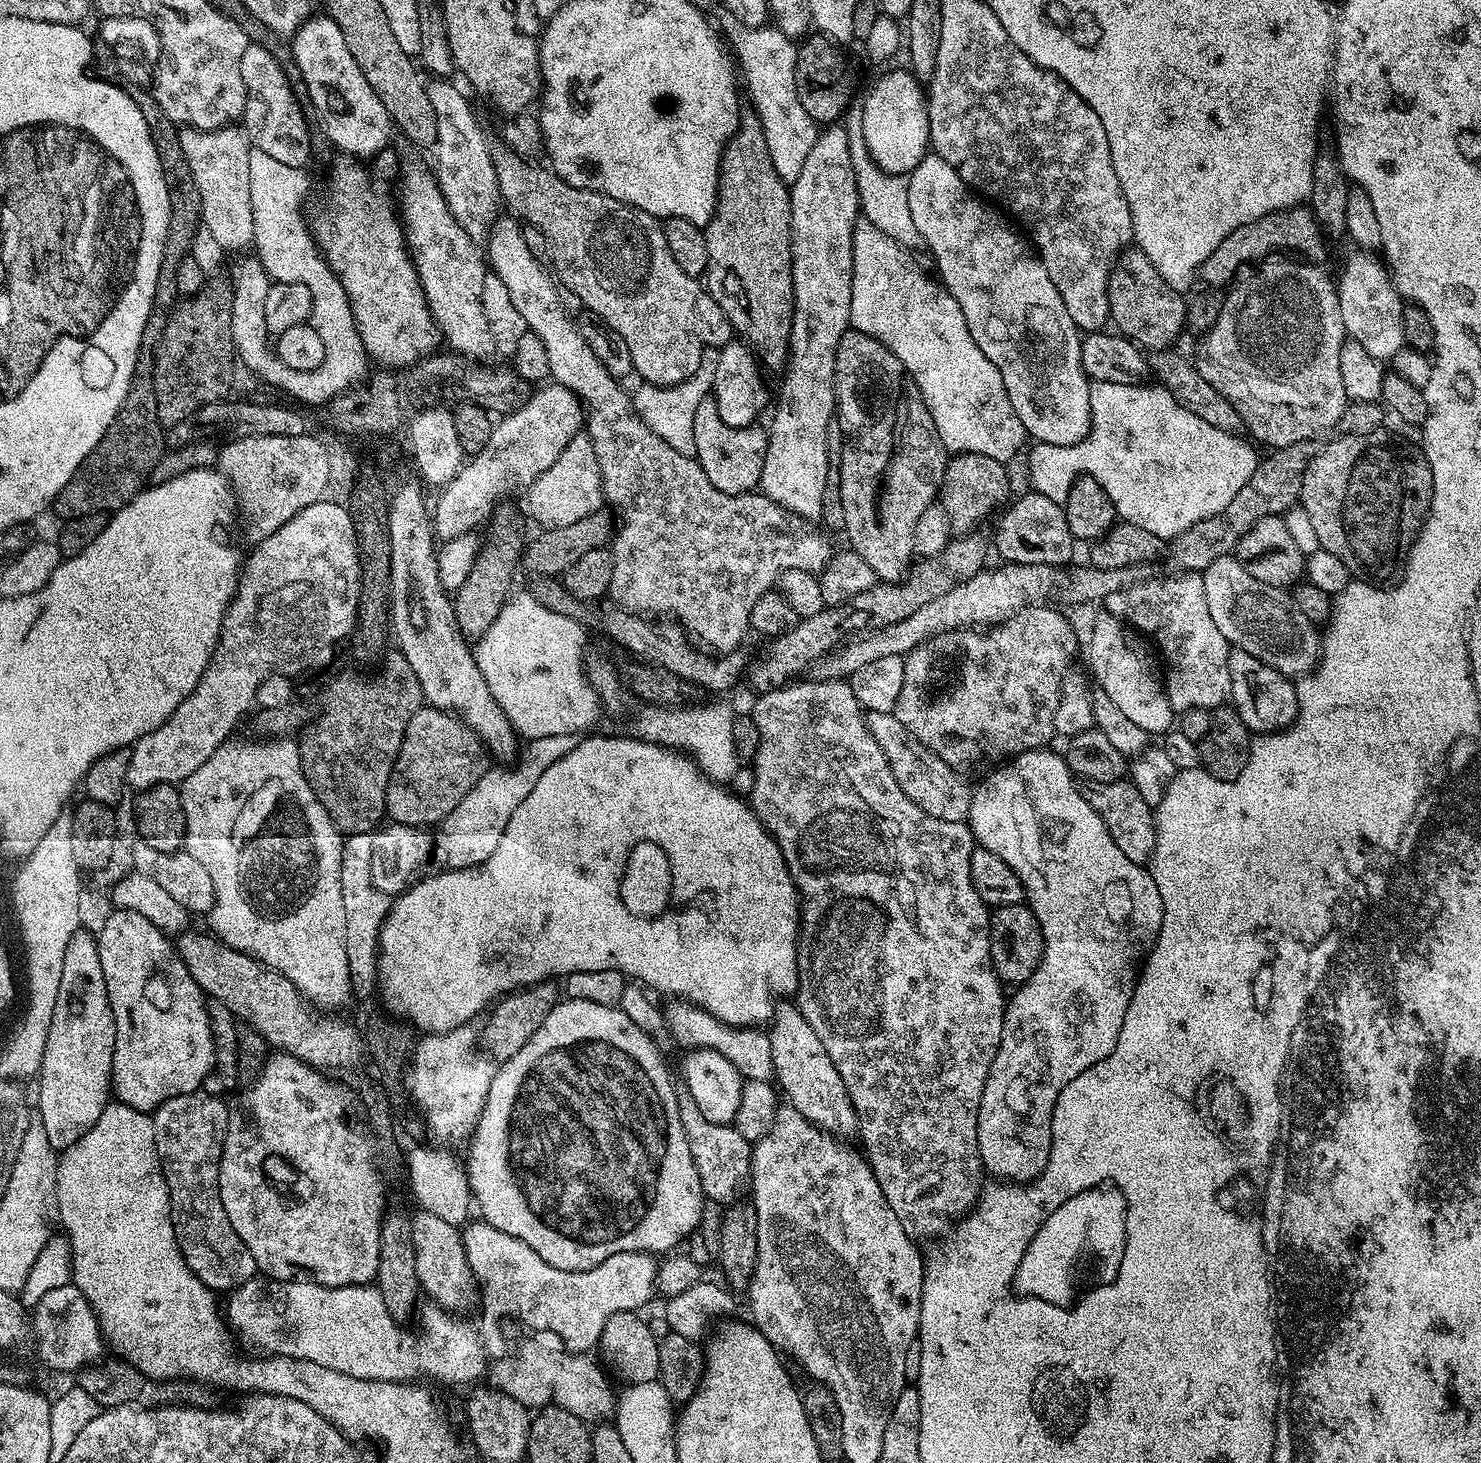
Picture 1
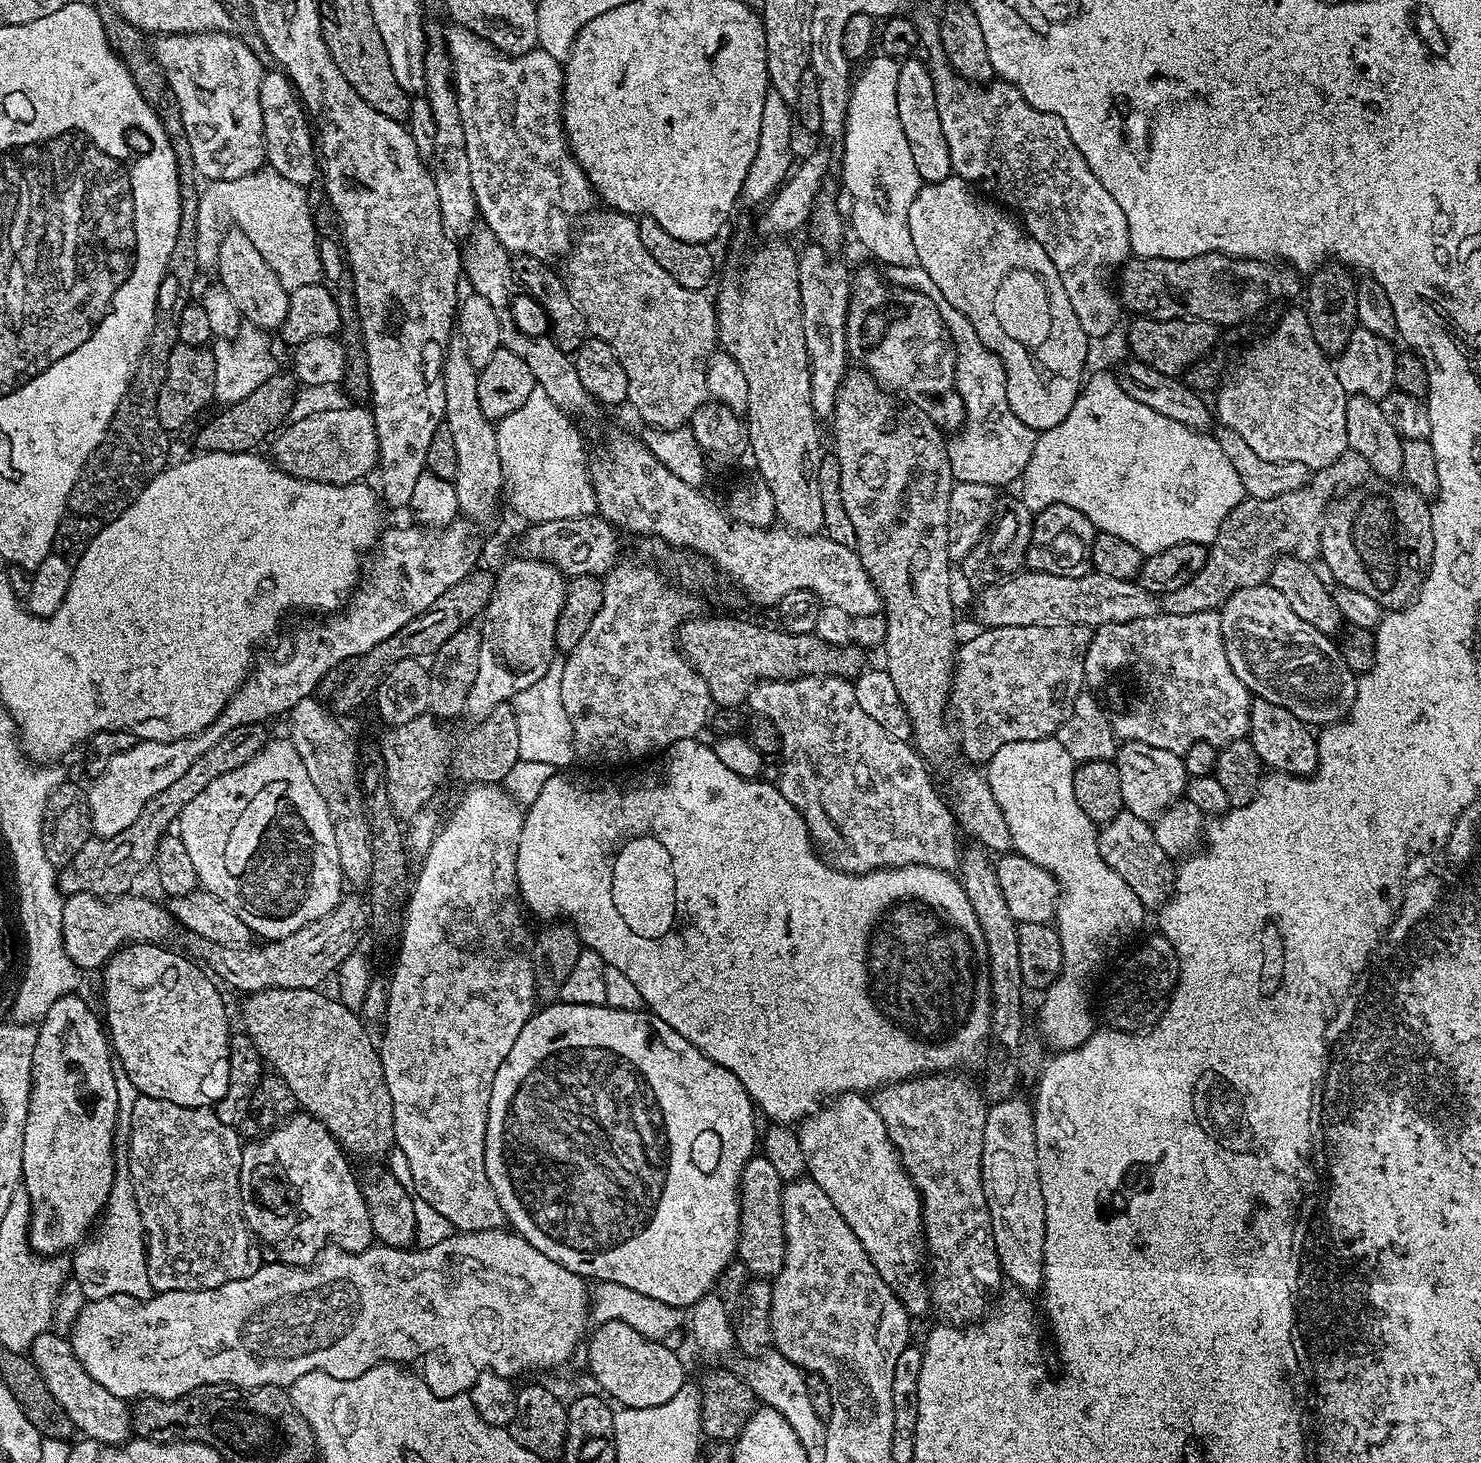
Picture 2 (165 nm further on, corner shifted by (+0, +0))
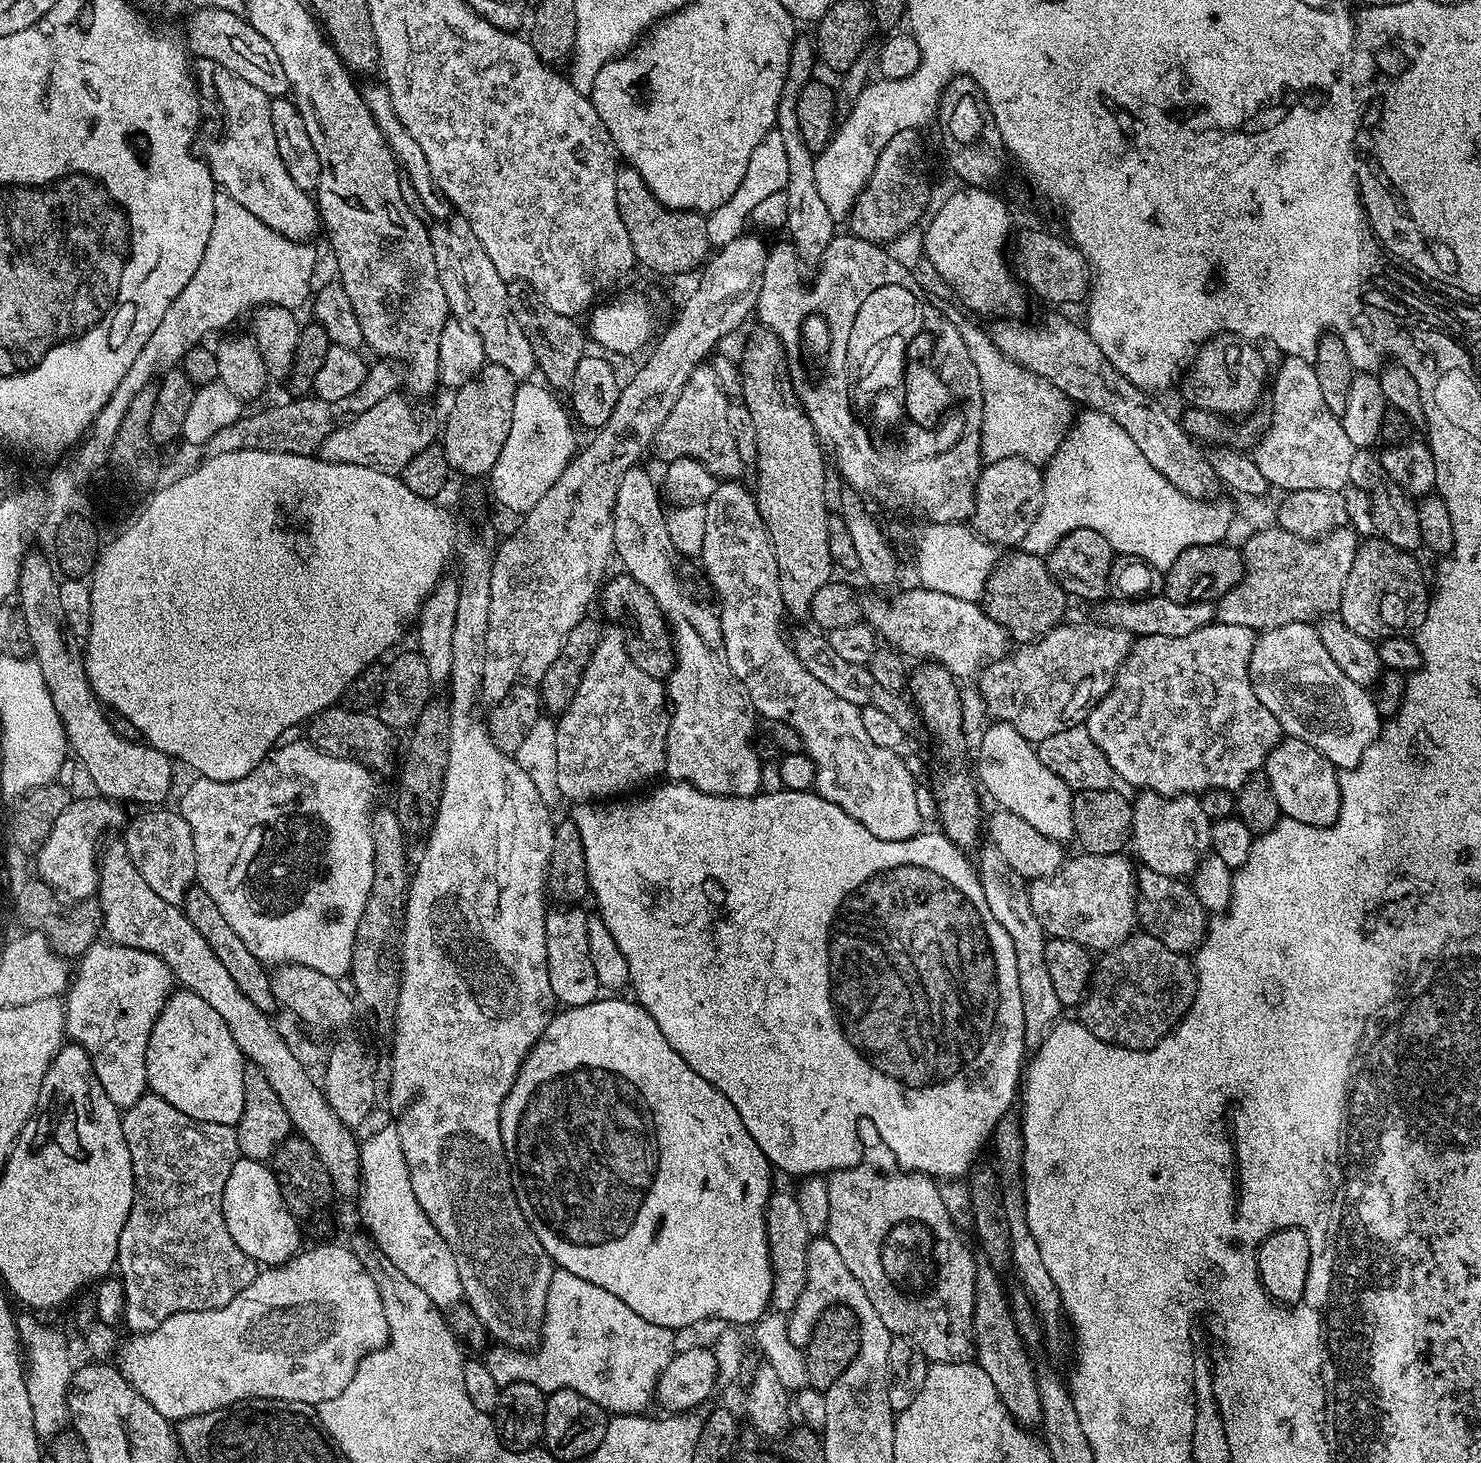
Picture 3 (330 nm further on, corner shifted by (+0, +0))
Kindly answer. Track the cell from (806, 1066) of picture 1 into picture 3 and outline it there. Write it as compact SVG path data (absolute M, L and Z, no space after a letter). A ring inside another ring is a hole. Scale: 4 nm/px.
M861 1162L854 1168L841 1168L833 1171L827 1177L828 1197L830 1198L830 1222L826 1233L827 1240L834 1242L834 1247L838 1249L838 1254L842 1254L842 1262L846 1262L850 1274L854 1274L854 1278L858 1278L858 1282L862 1282L862 1286L866 1290L866 1298L870 1298L874 1310L878 1310L878 1315L881 1316L882 1322L886 1322L886 1326L891 1330L893 1337L901 1336L909 1340L933 1364L963 1364L971 1361L974 1356L972 1319L974 1318L974 1306L976 1305L978 1260L972 1257L967 1242L960 1237L961 1229L952 1221L950 1210L946 1210L946 1205L942 1203L940 1184L933 1177L925 1176L923 1172L907 1170L875 1172L874 1169L867 1168L866 1164Z

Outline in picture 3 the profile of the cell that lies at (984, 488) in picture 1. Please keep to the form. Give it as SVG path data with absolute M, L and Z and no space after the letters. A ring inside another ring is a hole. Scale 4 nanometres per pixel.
M1016 551L1005 560L1003 557L993 568L982 597L982 607L990 618L994 618L994 622L998 622L1010 633L1013 641L1031 644L1062 623L1070 597L1064 587L1048 573L1048 565L1039 555Z

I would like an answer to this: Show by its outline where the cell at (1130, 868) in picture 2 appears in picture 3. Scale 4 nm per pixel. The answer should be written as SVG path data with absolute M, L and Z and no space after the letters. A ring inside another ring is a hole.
M1141 867L1136 873L1136 891L1140 899L1136 905L1139 927L1158 938L1158 942L1162 942L1162 946L1170 950L1185 954L1195 953L1204 940L1210 916L1194 894L1191 883Z

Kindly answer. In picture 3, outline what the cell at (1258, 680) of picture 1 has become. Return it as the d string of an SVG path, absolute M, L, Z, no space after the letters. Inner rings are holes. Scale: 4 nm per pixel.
M1284 736L1270 750L1266 758L1262 775L1268 779L1270 790L1274 790L1274 798L1278 798L1278 806L1284 816L1294 818L1294 822L1306 822L1306 826L1328 828L1335 822L1340 813L1340 772L1310 742L1302 742L1302 738Z

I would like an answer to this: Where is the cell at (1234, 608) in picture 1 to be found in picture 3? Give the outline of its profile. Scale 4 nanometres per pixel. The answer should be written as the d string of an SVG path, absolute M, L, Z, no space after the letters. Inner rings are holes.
M1300 621L1261 631L1255 637L1248 673L1254 694L1258 694L1258 702L1278 718L1281 733L1310 742L1310 746L1314 746L1314 750L1322 753L1338 770L1356 765L1380 735L1382 717L1375 708L1373 693L1358 686L1358 682L1350 682L1350 678L1338 670L1334 658L1330 658L1326 646L1322 646L1319 631L1311 623Z

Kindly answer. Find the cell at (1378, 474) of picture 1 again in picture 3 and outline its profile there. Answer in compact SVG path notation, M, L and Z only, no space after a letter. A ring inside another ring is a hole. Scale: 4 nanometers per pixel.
M1379 538L1371 539L1357 547L1350 574L1346 574L1346 586L1342 586L1338 618L1354 630L1354 634L1373 642L1381 638L1408 636L1420 629L1426 618L1429 585L1428 588L1424 585L1420 564L1413 553L1403 552Z

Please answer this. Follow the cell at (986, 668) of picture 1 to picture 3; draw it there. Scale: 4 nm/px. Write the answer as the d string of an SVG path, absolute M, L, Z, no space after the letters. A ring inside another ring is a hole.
M1103 622L1068 623L1060 623L1031 644L1020 644L1017 652L1009 651L1001 660L989 664L978 676L980 696L984 699L985 710L992 715L991 719L1014 726L1014 730L1018 730L1022 738L1033 742L1050 738L1050 734L1058 734L1067 728L1083 725L1090 705L1110 691L1120 673L1120 667L1132 651L1134 637L1125 628L1115 628L1114 625Z

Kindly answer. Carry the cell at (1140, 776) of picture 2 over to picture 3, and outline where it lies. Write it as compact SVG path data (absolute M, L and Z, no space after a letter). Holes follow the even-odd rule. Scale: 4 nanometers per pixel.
M1141 791L1131 801L1133 810L1131 847L1136 847L1135 859L1141 865L1158 874L1166 874L1177 878L1191 877L1200 864L1202 857L1212 847L1212 820L1202 810L1199 799L1195 795L1163 796L1157 792Z

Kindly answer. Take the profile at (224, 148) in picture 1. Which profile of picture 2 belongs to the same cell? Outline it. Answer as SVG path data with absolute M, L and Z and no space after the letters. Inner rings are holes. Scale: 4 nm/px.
M231 230L224 237L219 237L218 247L214 252L214 269L218 275L218 283L226 286L230 298L238 306L241 317L247 323L256 328L263 328L265 332L272 334L280 329L282 322L286 322L286 310L288 309L289 289L282 286L278 274L258 254L254 242L246 238L246 234L239 230Z

